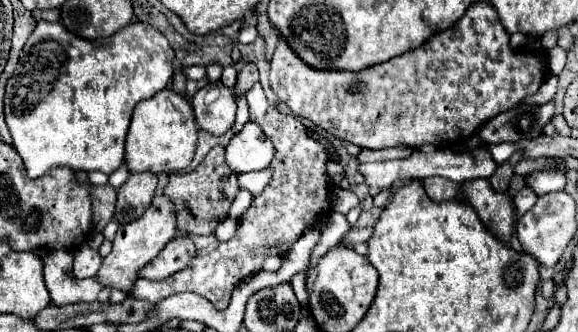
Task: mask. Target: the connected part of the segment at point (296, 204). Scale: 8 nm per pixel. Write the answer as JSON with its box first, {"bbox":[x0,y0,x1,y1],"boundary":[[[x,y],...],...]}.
{"bbox":[133,84,331,310],"boundary":[[[255,84],[245,96],[251,122],[259,124],[265,136],[275,146],[275,156],[269,164],[273,172],[269,184],[263,188],[261,194],[253,196],[249,210],[237,218],[237,230],[231,240],[221,242],[217,250],[207,256],[199,256],[189,266],[161,282],[139,278],[133,288],[135,298],[157,304],[163,298],[179,292],[195,292],[207,298],[217,310],[225,310],[229,306],[233,288],[245,278],[257,274],[267,256],[287,254],[307,228],[315,226],[331,212],[331,188],[325,168],[329,162],[329,152],[325,150],[325,146],[311,138],[303,122],[299,122],[295,116],[283,114],[275,106],[271,106],[263,94],[261,84]]]}

